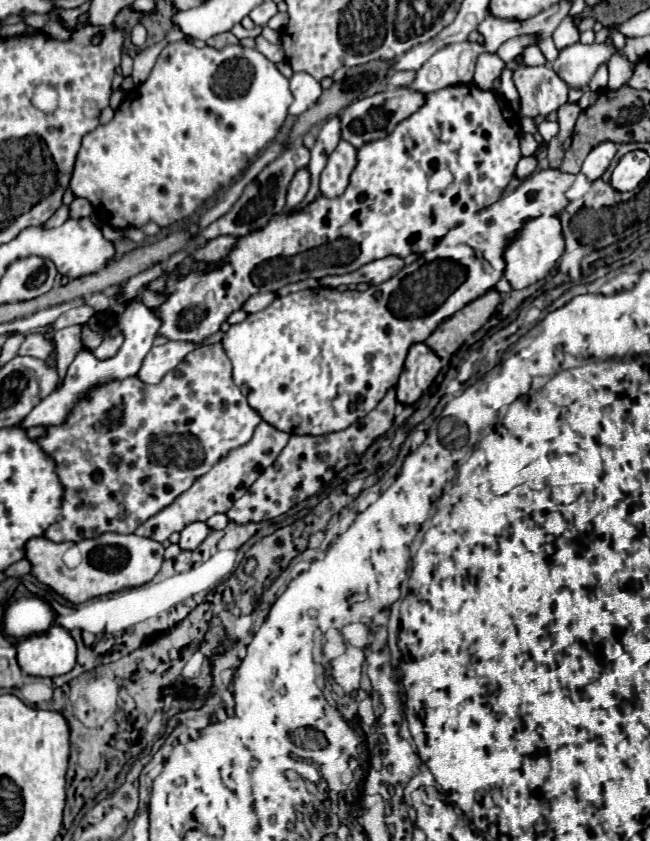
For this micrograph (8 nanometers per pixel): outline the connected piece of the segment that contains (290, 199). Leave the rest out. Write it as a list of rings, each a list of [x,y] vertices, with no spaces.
[[[300,168],[300,170],[294,174],[294,178],[292,178],[290,186],[288,186],[286,208],[294,208],[294,206],[298,206],[298,204],[304,200],[308,188],[310,188],[310,172],[308,172],[306,168]]]

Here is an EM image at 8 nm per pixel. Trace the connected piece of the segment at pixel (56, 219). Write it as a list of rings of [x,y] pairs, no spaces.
[[[60,206],[60,208],[54,212],[52,220],[48,220],[48,224],[44,224],[44,226],[46,226],[46,228],[54,228],[54,226],[64,224],[68,218],[70,218],[70,210],[68,210],[68,206]]]

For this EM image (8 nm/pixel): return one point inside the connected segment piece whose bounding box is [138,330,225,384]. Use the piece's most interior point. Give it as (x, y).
(161, 359)

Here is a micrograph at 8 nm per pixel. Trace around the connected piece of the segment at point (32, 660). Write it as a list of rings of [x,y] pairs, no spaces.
[[[52,624],[46,632],[28,636],[18,642],[18,664],[30,676],[48,676],[48,678],[62,676],[70,672],[76,664],[76,642],[66,628]]]

